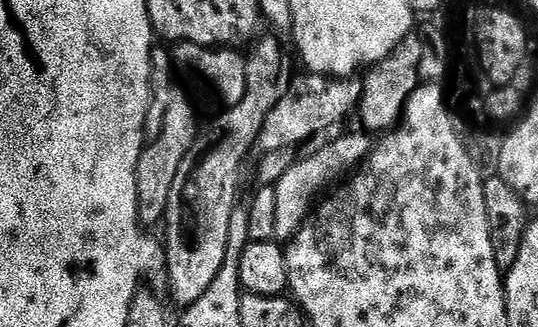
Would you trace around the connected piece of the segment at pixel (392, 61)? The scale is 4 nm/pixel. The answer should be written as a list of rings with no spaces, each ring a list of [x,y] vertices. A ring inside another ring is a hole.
[[[413,30],[396,45],[394,52],[390,52],[390,56],[383,58],[363,75],[365,78],[362,78],[362,96],[360,97],[358,115],[360,114],[360,122],[365,126],[361,127],[365,131],[387,132],[399,123],[400,115],[404,113],[405,104],[421,83],[421,60],[421,36]]]

